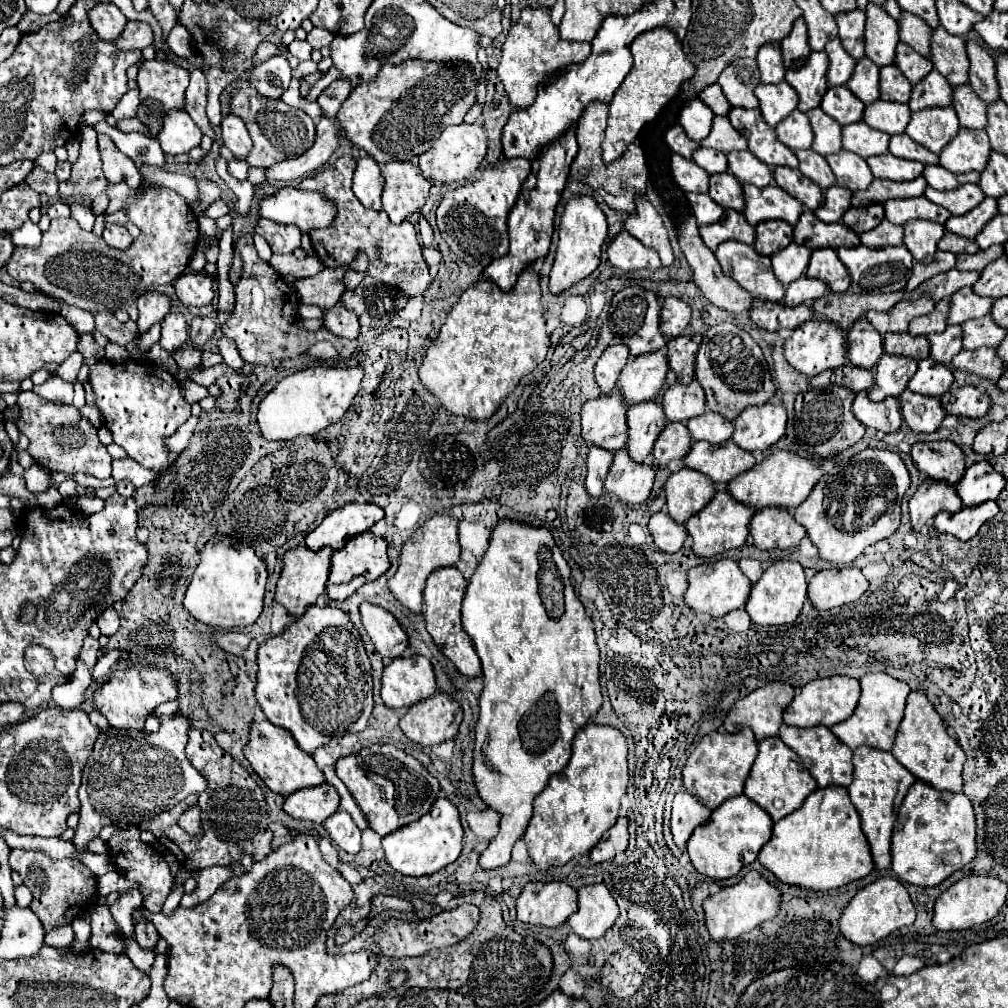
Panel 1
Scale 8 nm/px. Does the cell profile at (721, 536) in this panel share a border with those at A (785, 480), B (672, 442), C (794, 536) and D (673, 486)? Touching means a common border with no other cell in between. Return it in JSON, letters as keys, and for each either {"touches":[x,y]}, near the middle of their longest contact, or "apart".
{"A":{"touches":[737,500]},"B":"apart","C":{"touches":[750,521]},"D":{"touches":[704,507]}}

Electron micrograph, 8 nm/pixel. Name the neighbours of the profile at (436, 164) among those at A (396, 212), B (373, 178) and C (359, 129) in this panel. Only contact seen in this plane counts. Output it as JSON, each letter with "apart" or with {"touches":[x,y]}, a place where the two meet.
{"A":{"touches":[424,175]},"B":"apart","C":{"touches":[440,135]}}

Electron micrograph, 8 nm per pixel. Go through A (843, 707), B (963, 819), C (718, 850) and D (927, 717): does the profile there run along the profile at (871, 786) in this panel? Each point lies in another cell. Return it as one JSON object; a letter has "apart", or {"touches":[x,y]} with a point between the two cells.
{"A":"apart","B":{"touches":[895,820]},"C":"apart","D":{"touches":[903,765]}}

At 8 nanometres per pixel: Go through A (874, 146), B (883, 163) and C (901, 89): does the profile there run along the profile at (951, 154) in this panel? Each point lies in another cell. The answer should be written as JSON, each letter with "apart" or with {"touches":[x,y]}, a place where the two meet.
{"A":"apart","B":"apart","C":"apart"}

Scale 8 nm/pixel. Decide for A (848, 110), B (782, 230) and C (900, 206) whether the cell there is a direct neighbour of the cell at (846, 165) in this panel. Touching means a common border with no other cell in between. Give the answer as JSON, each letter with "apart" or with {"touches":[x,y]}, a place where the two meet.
{"A":"apart","B":"apart","C":"apart"}

